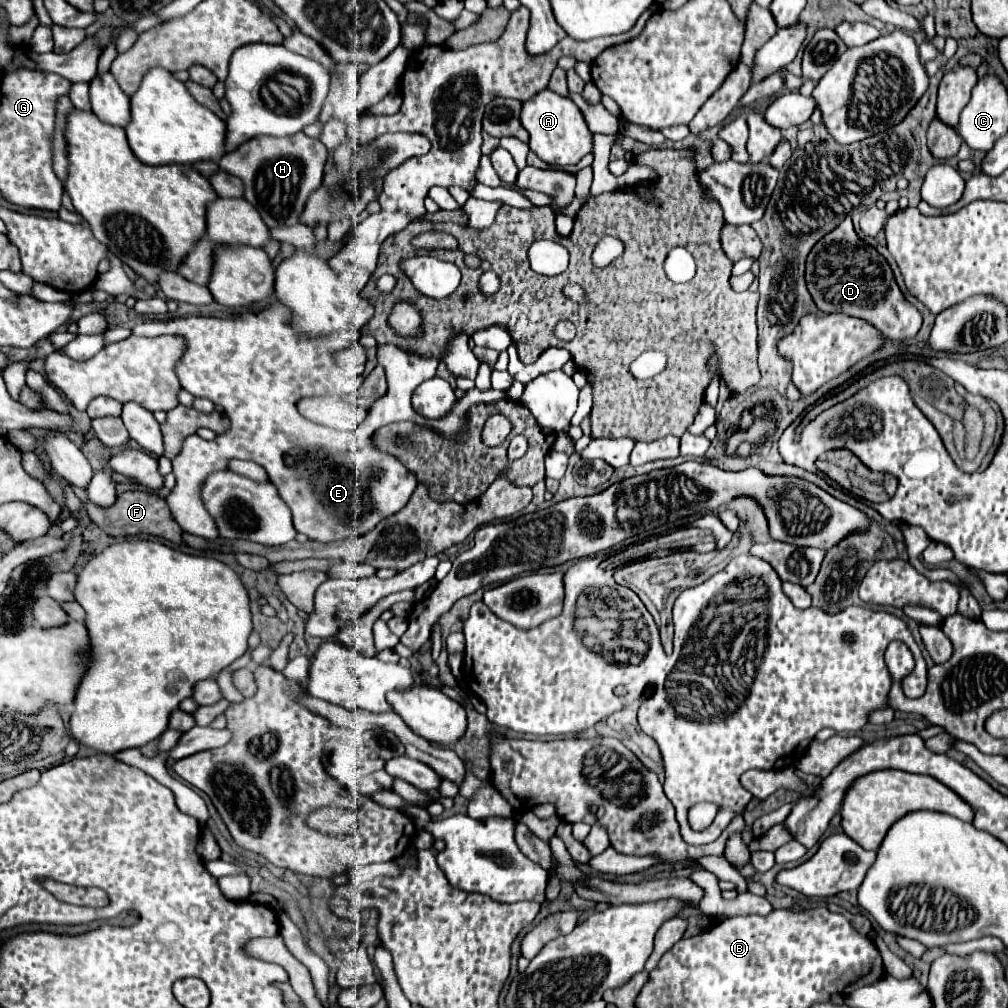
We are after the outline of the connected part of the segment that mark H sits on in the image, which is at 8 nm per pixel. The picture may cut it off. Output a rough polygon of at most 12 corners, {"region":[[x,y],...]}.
{"region":[[258,135],[218,165],[268,227],[298,223],[328,151]]}

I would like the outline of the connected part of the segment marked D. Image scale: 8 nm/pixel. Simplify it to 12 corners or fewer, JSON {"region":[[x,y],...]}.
{"region":[[850,217],[810,251],[820,311],[912,339],[922,313]]}

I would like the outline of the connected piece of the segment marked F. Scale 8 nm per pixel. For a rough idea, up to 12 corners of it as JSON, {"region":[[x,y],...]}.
{"region":[[126,491],[108,509],[88,507],[112,537],[140,533],[182,543],[180,525],[162,497]]}

